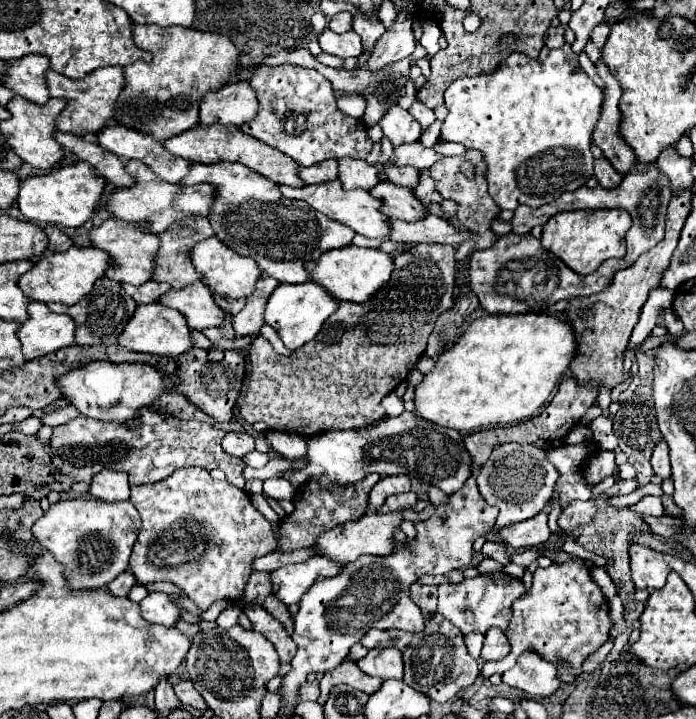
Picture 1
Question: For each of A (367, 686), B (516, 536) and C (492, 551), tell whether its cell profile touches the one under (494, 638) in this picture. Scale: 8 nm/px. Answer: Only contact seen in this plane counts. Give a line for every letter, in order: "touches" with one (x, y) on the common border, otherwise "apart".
A: apart
B: apart
C: apart

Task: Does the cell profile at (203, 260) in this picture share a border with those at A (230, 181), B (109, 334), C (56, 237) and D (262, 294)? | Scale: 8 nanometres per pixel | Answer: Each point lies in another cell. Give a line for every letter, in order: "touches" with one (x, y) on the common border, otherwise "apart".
A: touches (238, 253)
B: apart
C: apart
D: touches (255, 286)

